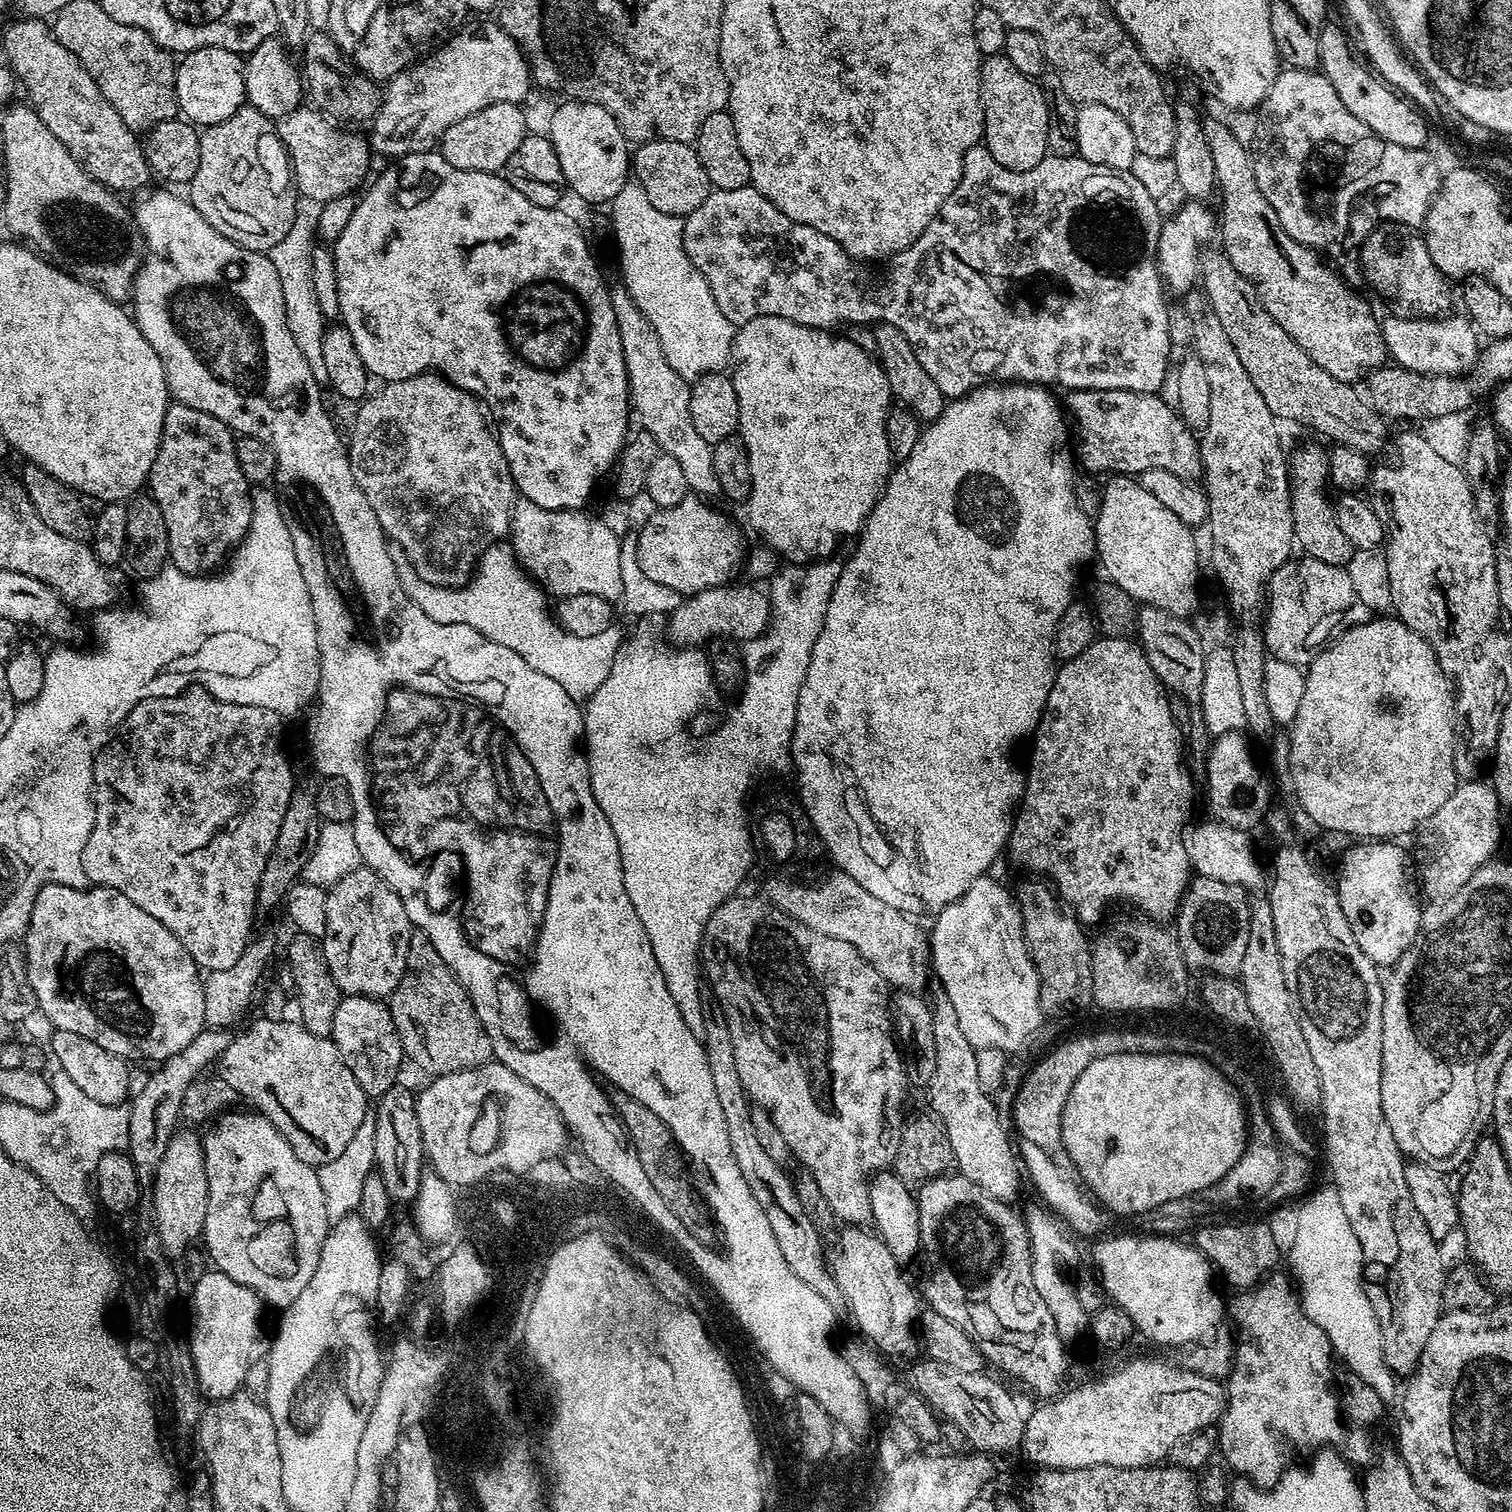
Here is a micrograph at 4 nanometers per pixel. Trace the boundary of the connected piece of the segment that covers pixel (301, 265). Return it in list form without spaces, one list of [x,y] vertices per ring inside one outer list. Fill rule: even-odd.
[[[312,200],[299,201],[297,214],[294,222],[291,223],[290,230],[286,232],[281,242],[271,248],[268,255],[274,262],[279,281],[282,282],[288,329],[294,335],[295,340],[301,343],[299,349],[310,364],[311,374],[313,374],[316,384],[321,388],[326,388],[330,378],[327,376],[326,365],[322,359],[322,346],[319,344],[324,336],[326,322],[321,314],[321,307],[318,306],[317,294],[314,291],[312,256],[316,219],[321,213],[320,205]]]

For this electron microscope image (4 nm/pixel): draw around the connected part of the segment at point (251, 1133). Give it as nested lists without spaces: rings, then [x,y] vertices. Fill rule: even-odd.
[[[225,1111],[216,1125],[203,1137],[208,1205],[202,1233],[202,1245],[213,1260],[215,1271],[225,1272],[236,1282],[259,1293],[267,1305],[283,1310],[290,1307],[294,1298],[306,1290],[328,1237],[330,1221],[326,1214],[326,1194],[322,1194],[319,1171],[302,1162],[290,1142],[259,1111]]]

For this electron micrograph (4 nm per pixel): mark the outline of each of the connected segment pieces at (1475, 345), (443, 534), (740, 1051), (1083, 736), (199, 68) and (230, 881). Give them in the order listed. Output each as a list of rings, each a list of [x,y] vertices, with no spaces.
[[[1448,314],[1443,318],[1413,318],[1414,320],[1385,319],[1382,327],[1389,357],[1399,367],[1409,368],[1411,372],[1424,372],[1428,376],[1456,378],[1471,372],[1474,361],[1482,351],[1482,344],[1481,341],[1476,341],[1478,332],[1471,319],[1454,315]]]
[[[429,370],[405,380],[387,381],[381,388],[384,389],[381,392],[373,391],[357,407],[361,408],[356,412],[352,433],[347,433],[346,436],[348,461],[350,462],[350,470],[354,474],[354,482],[358,482],[362,494],[366,494],[366,502],[370,502],[370,510],[374,510],[374,514],[378,514],[378,522],[382,526],[384,535],[391,543],[397,544],[402,549],[408,561],[415,566],[416,573],[423,580],[431,584],[463,586],[473,575],[474,565],[479,561],[485,548],[497,538],[507,537],[512,527],[512,505],[517,499],[518,493],[512,483],[512,472],[508,468],[508,459],[505,458],[504,451],[500,449],[497,433],[494,431],[481,401],[471,396],[466,390],[462,390],[452,381],[444,379],[443,375]]]
[[[737,894],[723,900],[714,910],[704,928],[702,945],[702,968],[706,980],[712,983],[711,995],[720,1004],[729,1024],[730,1037],[733,1039],[735,1065],[747,1098],[755,1107],[764,1108],[766,1114],[778,1126],[786,1146],[790,1146],[793,1157],[801,1160],[803,1171],[809,1172],[818,1182],[830,1210],[834,1210],[837,1221],[848,1226],[864,1226],[871,1221],[872,1206],[870,1202],[870,1184],[878,1172],[891,1169],[896,1163],[900,1149],[900,1129],[906,1123],[904,1116],[904,1099],[908,1096],[910,1081],[908,1070],[904,1067],[902,1049],[893,1035],[892,1005],[890,1003],[890,985],[884,976],[850,944],[842,938],[832,938],[810,926],[795,920],[782,910],[775,908],[767,899],[759,900],[756,896]]]
[[[1113,636],[1097,638],[1090,646],[1086,646],[1086,650],[1082,650],[1082,654],[1063,661],[1057,667],[1052,689],[1046,698],[1044,714],[1040,717],[1040,723],[1037,724],[1030,740],[1032,757],[1029,758],[1028,764],[1026,760],[1024,795],[1014,816],[1012,835],[1008,838],[1006,852],[1016,859],[1018,867],[1028,871],[1025,873],[1039,874],[1051,881],[1055,891],[1067,901],[1081,924],[1091,926],[1098,923],[1103,918],[1108,904],[1114,903],[1115,900],[1125,900],[1126,903],[1133,904],[1136,907],[1133,909],[1157,922],[1171,921],[1180,911],[1180,902],[1184,899],[1184,893],[1188,891],[1188,885],[1194,876],[1194,869],[1188,860],[1186,829],[1189,827],[1188,819],[1192,816],[1192,807],[1196,804],[1196,788],[1192,785],[1192,776],[1188,773],[1187,766],[1184,765],[1186,740],[1183,735],[1180,737],[1180,734],[1182,728],[1170,714],[1169,693],[1163,682],[1155,676],[1144,649],[1135,639],[1123,640]]]
[[[199,48],[181,55],[176,64],[176,107],[184,120],[196,126],[217,124],[234,114],[245,103],[242,60],[239,55],[221,48]]]
[[[184,690],[179,696],[147,696],[142,702],[138,702],[138,706],[134,706],[134,710],[130,710],[116,735],[100,751],[92,771],[92,798],[96,801],[96,817],[94,830],[90,830],[90,838],[82,850],[82,870],[86,870],[86,878],[93,885],[113,888],[126,894],[126,898],[130,898],[134,906],[142,906],[146,914],[158,918],[158,922],[169,928],[180,939],[182,946],[186,946],[197,968],[210,973],[234,966],[234,962],[242,958],[253,935],[252,916],[257,915],[258,882],[262,878],[262,870],[266,870],[266,858],[270,858],[270,850],[274,850],[278,826],[282,826],[294,783],[292,784],[292,764],[284,749],[284,728],[280,725],[283,724],[282,717],[277,712],[266,710],[262,706],[242,706],[226,702],[207,690],[196,691],[200,692]]]

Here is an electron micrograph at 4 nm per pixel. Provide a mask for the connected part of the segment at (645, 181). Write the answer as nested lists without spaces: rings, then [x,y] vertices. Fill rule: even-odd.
[[[646,140],[637,148],[640,149],[637,152],[635,149],[630,156],[630,172],[635,183],[646,190],[646,198],[650,198],[650,206],[654,206],[654,210],[683,218],[698,210],[698,206],[702,206],[702,202],[706,202],[714,190],[692,144],[673,140]]]

